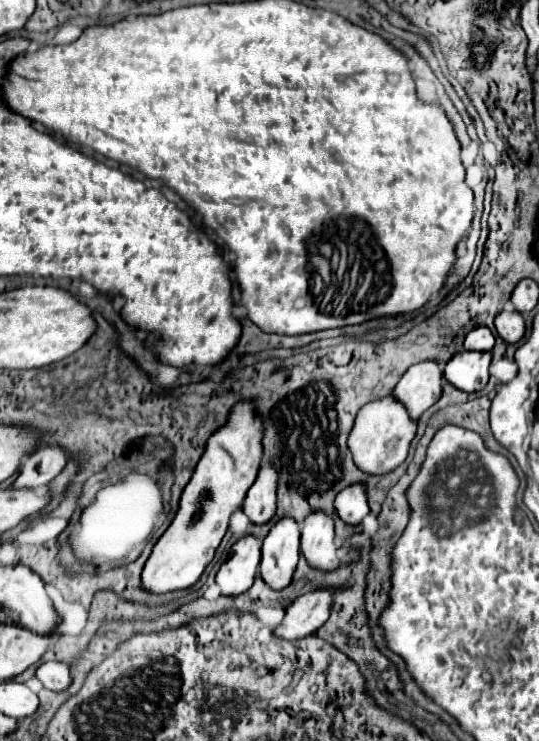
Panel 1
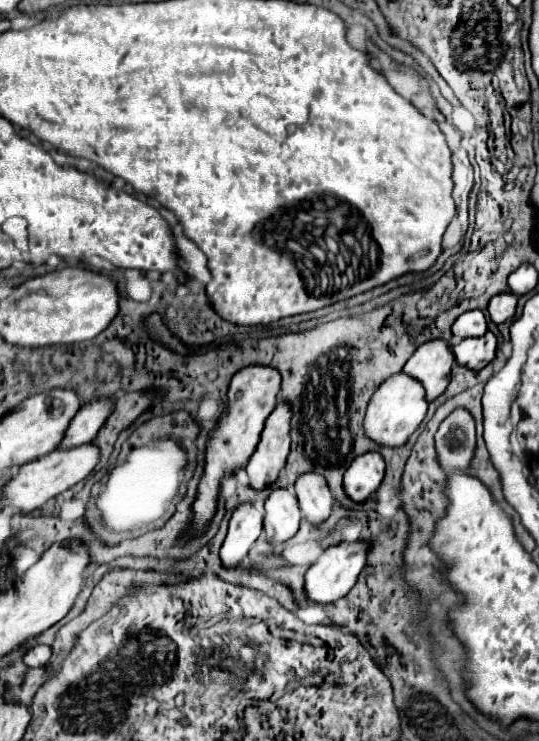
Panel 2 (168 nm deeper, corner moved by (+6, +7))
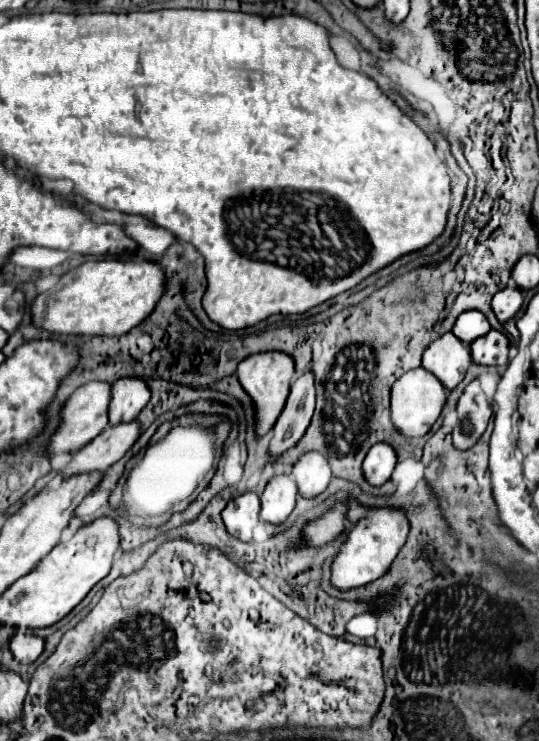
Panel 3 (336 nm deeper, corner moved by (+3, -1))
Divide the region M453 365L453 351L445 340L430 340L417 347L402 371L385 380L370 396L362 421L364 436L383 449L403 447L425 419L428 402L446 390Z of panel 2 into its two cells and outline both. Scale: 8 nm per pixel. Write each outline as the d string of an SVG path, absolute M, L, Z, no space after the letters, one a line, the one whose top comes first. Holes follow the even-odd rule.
M430 340L417 347L402 372L422 384L425 400L432 402L446 390L454 365L453 351L445 340Z
M402 371L385 380L366 404L362 421L364 436L383 449L403 447L426 417L428 400L425 400L424 394L422 384Z

